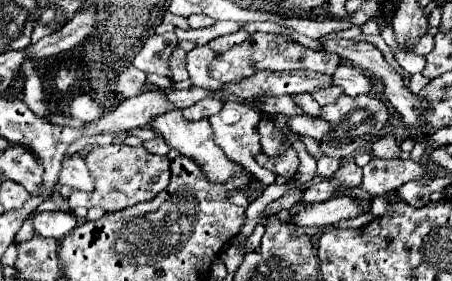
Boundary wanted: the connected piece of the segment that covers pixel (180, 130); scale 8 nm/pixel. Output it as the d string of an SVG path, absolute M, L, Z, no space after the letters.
M173 110L173 112L167 112L163 116L157 116L153 122L153 128L163 136L165 144L173 150L177 150L181 156L187 156L191 160L195 160L201 168L201 172L207 176L207 180L215 182L215 184L223 184L225 186L225 192L227 194L233 194L237 190L249 190L251 188L251 174L241 166L241 164L235 164L233 160L229 160L225 156L225 152L215 144L213 140L213 132L211 132L211 124L207 118L199 120L199 122L187 122L179 110Z

